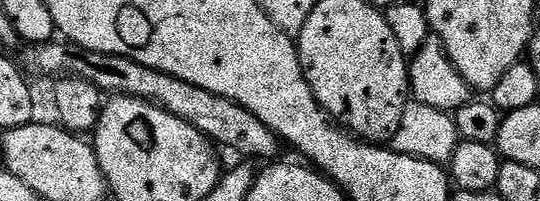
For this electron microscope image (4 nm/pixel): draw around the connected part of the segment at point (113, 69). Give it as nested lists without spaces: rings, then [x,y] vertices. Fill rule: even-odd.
[[[70,42],[41,44],[34,49],[34,52],[36,70],[44,72],[45,75],[51,76],[50,78],[76,76],[85,82],[93,82],[104,94],[147,100],[169,114],[181,118],[197,130],[201,130],[216,145],[224,144],[225,147],[240,152],[243,155],[240,157],[270,161],[275,158],[270,156],[277,155],[279,148],[281,149],[281,141],[273,134],[273,130],[269,130],[269,126],[265,126],[261,118],[249,114],[249,110],[245,110],[237,102],[229,98],[221,98],[217,94],[209,94],[209,90],[201,90],[201,86],[181,82],[181,78],[173,78],[149,66],[141,66],[141,62],[133,62],[133,58],[90,52],[88,48],[79,48]]]

